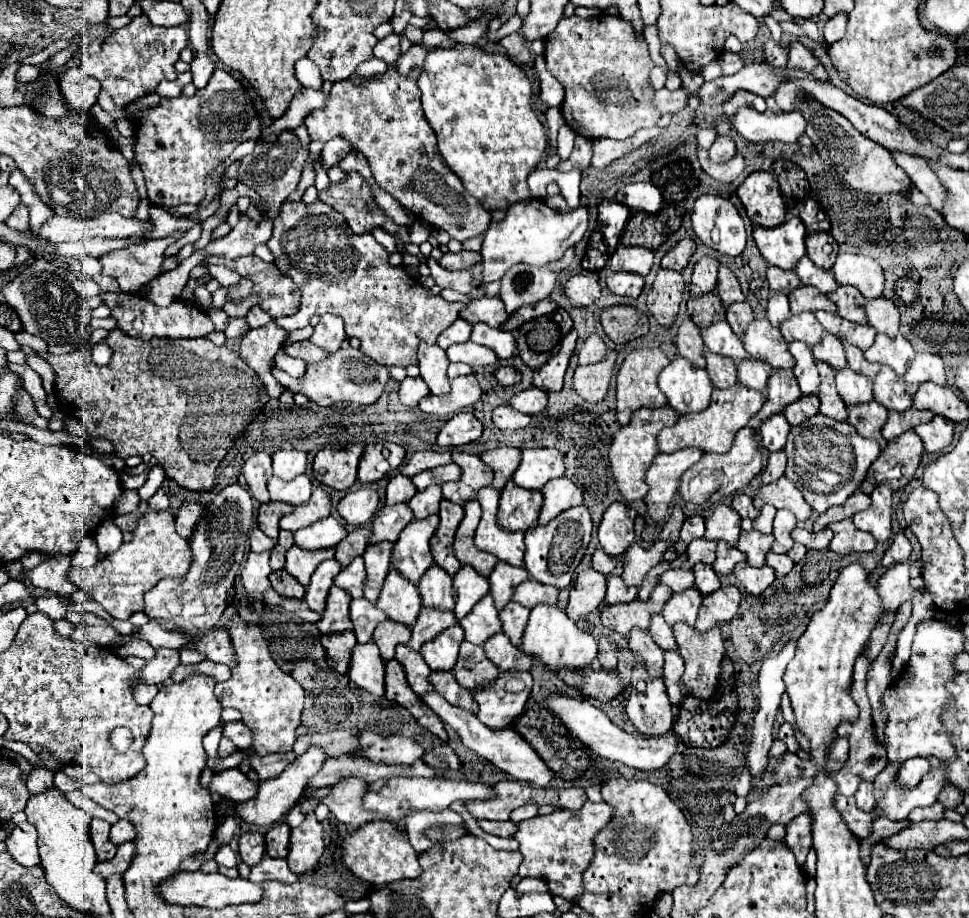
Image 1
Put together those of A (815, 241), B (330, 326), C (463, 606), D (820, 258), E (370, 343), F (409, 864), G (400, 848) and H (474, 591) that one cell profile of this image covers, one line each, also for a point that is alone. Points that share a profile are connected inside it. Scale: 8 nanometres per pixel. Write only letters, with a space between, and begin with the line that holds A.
A D
B
C H
E
F G

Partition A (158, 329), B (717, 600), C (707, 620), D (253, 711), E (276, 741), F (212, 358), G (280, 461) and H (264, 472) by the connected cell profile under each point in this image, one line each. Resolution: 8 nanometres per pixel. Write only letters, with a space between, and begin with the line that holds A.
A
B C
D E
F
G
H

